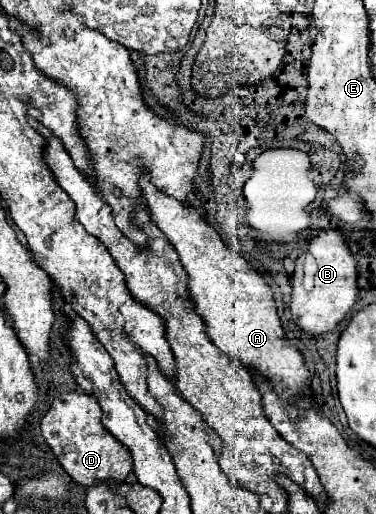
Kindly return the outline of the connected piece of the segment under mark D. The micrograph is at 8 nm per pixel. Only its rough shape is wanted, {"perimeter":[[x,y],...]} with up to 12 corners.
{"perimeter":[[94,396],[54,398],[40,430],[74,482],[124,482],[132,454]]}

